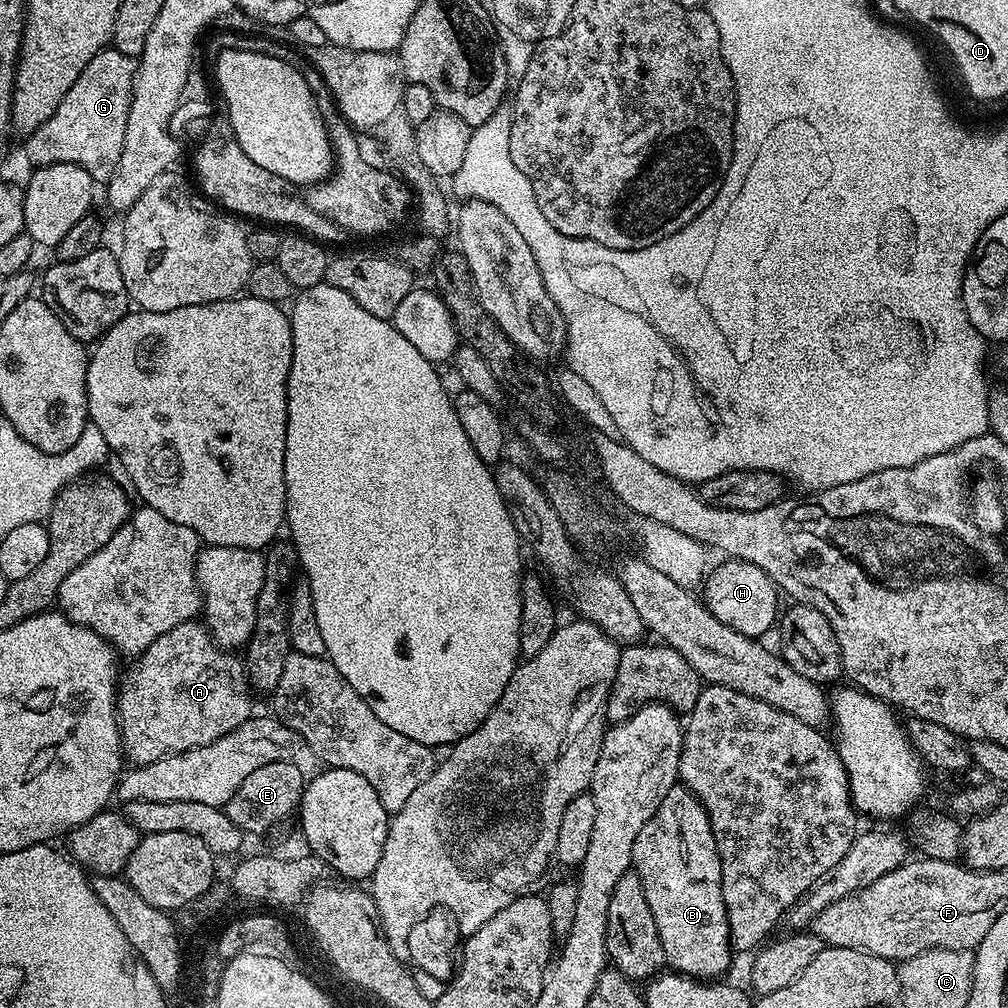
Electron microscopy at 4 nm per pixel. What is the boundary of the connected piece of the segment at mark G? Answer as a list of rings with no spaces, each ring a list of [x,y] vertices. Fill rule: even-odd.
[[[111,46],[98,53],[82,70],[78,82],[70,86],[58,110],[23,141],[24,156],[32,163],[31,167],[73,164],[82,166],[93,181],[107,182],[118,166],[118,158],[122,158],[137,63],[137,57],[122,54]]]

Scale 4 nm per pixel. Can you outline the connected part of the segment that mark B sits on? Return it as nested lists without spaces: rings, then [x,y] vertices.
[[[683,786],[674,787],[664,795],[658,810],[642,826],[634,842],[632,868],[642,882],[646,902],[650,902],[650,914],[654,914],[654,926],[658,926],[667,967],[701,982],[723,977],[720,975],[731,966],[734,953],[728,939],[728,919],[722,898],[722,866],[708,815],[696,795]]]

